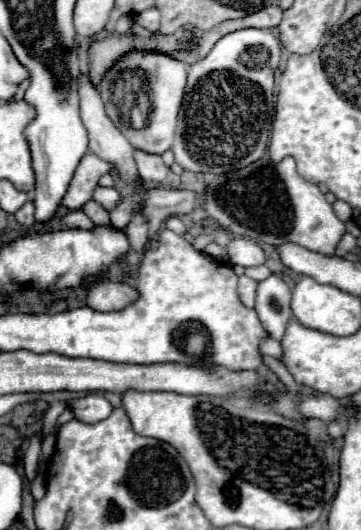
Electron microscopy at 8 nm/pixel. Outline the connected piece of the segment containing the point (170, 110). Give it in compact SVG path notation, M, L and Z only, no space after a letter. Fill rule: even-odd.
M130 51L126 53L110 73L106 73L98 93L104 101L106 115L114 121L114 125L126 135L126 139L144 153L162 155L172 147L176 115L182 105L182 93L186 87L186 69L188 65L182 61L174 61L162 53L150 51ZM144 115L144 125L138 127L134 117Z

